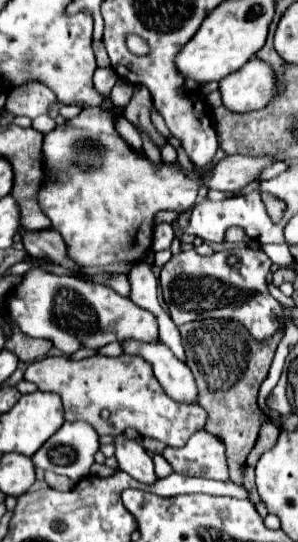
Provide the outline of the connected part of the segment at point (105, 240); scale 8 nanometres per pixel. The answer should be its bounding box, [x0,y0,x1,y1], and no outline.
[38,108,274,268]

